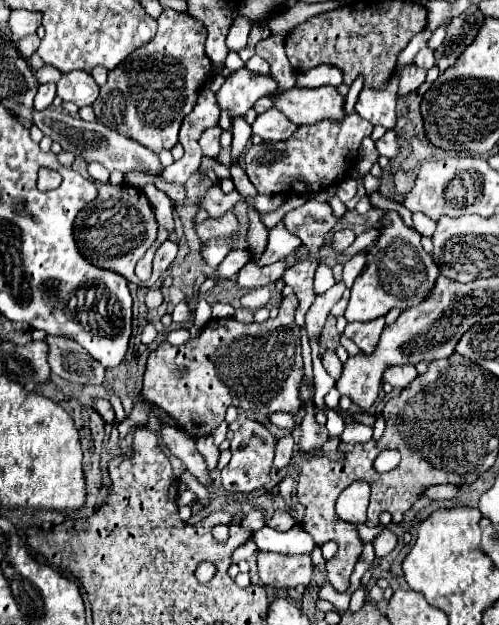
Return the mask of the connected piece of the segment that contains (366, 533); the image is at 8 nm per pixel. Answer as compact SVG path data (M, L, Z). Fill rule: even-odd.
M379 525L377 528L369 528L369 526L357 526L357 532L359 532L359 538L361 542L373 542L373 538L379 534L385 528L384 525Z

